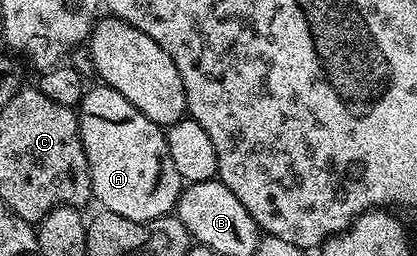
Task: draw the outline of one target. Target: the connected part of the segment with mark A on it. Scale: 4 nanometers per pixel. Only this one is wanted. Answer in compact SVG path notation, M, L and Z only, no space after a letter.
M101 83L95 86L83 92L82 102L76 106L78 134L88 159L93 200L98 200L105 212L133 221L171 216L177 210L184 182L168 155L163 126L136 111L120 91Z

